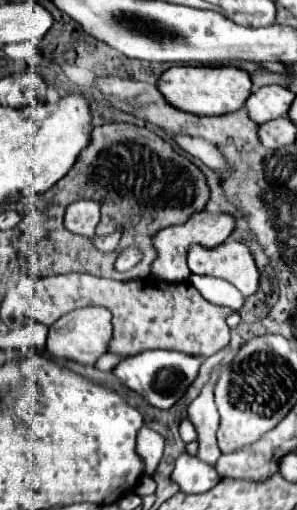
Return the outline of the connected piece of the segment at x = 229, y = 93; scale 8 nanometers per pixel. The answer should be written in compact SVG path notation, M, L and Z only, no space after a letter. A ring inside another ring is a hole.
M173 66L159 78L159 90L173 106L199 116L229 114L243 108L251 94L251 84L249 72L235 66Z

